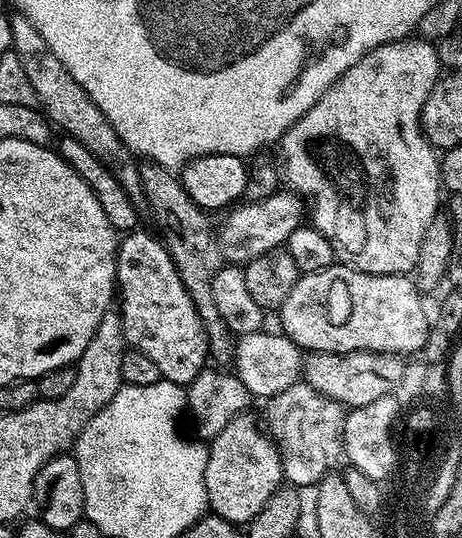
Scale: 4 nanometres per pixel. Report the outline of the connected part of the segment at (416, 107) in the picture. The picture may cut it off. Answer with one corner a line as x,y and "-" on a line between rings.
410,36
401,38
398,42
388,42
375,48
370,54
364,54
347,73
342,74
337,81
329,85
321,99
298,122
291,123
279,139
281,166
285,169
286,176
289,177
291,186
289,188
298,195
307,196
311,202
311,224
336,247
344,249
342,259
354,270
362,270
368,274
408,275
417,265
424,229
433,222
434,218
438,217
437,205
441,202
441,194
443,195
439,154
426,138
421,124
423,104
442,74
443,67
441,61
437,59
437,46
434,43
427,42
420,36

